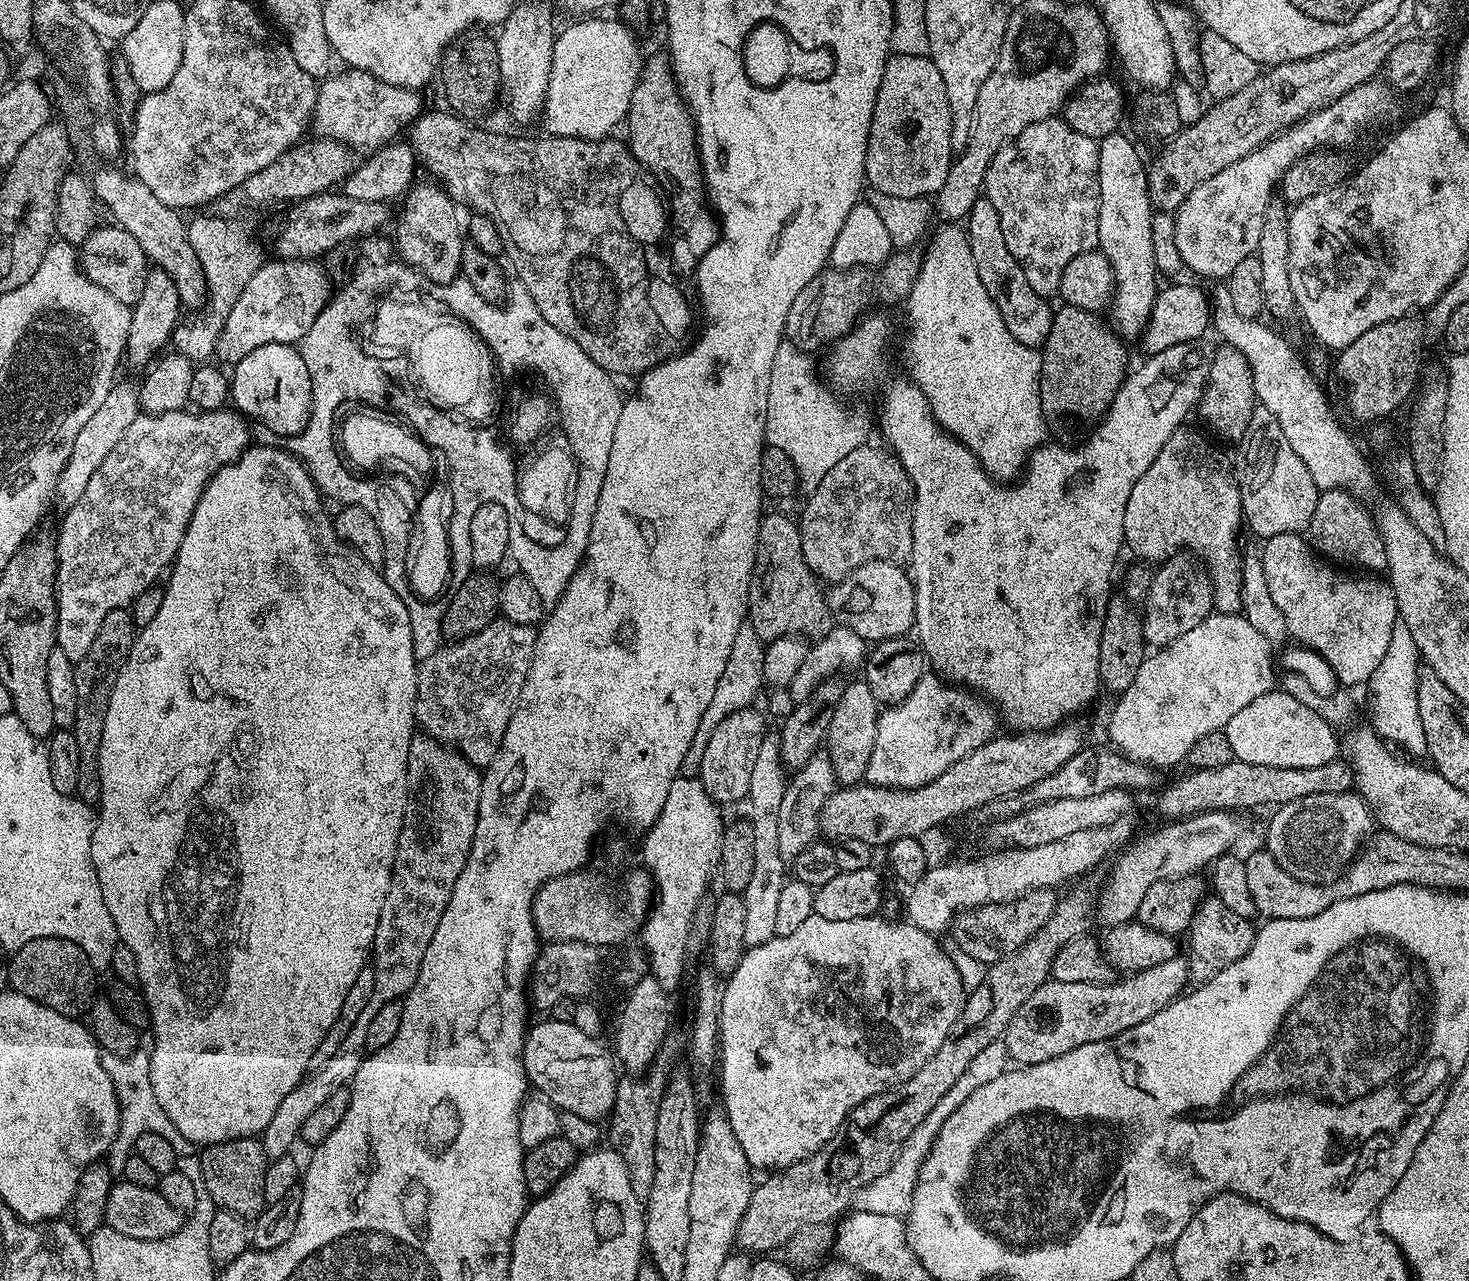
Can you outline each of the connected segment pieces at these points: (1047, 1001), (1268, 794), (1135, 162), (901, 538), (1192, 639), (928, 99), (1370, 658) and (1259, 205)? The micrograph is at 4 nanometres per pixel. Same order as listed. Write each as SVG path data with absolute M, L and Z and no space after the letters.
M1179 955L1170 958L1170 962L1158 962L1158 966L1103 984L1058 982L1050 978L1018 1006L1004 1031L1002 1045L1021 1065L1058 1058L1058 1054L1070 1054L1078 1046L1109 1040L1122 1034L1122 1030L1138 1026L1138 1022L1146 1022L1146 1018L1154 1018L1158 1010L1175 1002L1189 987L1187 984L1188 964Z
M1233 758L1226 766L1214 770L1201 768L1189 771L1189 776L1176 780L1156 800L1156 808L1165 821L1183 820L1198 816L1201 812L1239 813L1239 808L1275 809L1298 798L1310 798L1310 794L1342 794L1353 791L1352 765L1347 759L1337 758L1322 766L1287 768L1286 766L1254 766L1254 762L1242 762Z
M1123 131L1099 141L1098 150L1098 251L1106 254L1114 270L1116 291L1112 297L1111 327L1117 336L1139 337L1152 313L1158 291L1151 222L1154 209L1148 197L1146 160L1124 137Z
M865 446L854 450L851 454L846 454L846 458L842 458L842 462L838 462L838 466L834 466L834 470L830 470L830 474L826 474L826 478L822 478L822 482L818 482L816 489L805 499L808 501L804 504L804 513L798 516L800 533L802 534L802 554L806 558L806 566L810 566L810 570L814 573L816 579L821 582L827 582L829 585L839 584L841 580L845 580L845 578L856 572L858 566L862 566L866 562L889 560L891 564L900 564L911 557L912 501L914 499L912 479L909 478L906 470L902 467L899 460L892 455L891 451L885 450L883 447L881 448Z
M1213 611L1212 615L1207 616L1202 622L1198 622L1198 626L1186 630L1186 634L1182 634L1182 638L1170 642L1165 648L1145 655L1142 666L1138 666L1138 675L1134 678L1134 682L1130 682L1130 686L1125 692L1119 693L1117 700L1120 701L1112 708L1112 717L1108 720L1108 736L1112 739L1111 747L1128 760L1137 760L1140 764L1149 765L1156 770L1172 768L1175 764L1183 765L1190 754L1190 746L1194 746L1194 742L1198 742L1198 738L1206 738L1206 734L1221 731L1228 725L1230 718L1234 718L1234 714L1238 714L1238 710L1250 706L1250 702L1254 702L1254 698L1262 698L1262 694L1271 692L1277 687L1278 676L1276 680L1275 674L1272 673L1272 666L1274 670L1273 644L1254 630L1254 626L1247 621L1243 614Z
M893 55L884 67L882 86L878 86L878 98L874 102L874 114L870 118L870 134L866 146L866 166L864 174L867 183L875 191L890 194L894 198L932 198L938 190L942 190L942 182L946 182L948 171L952 165L952 119L950 118L950 102L946 102L946 86L942 83L942 74L938 74L938 66L928 56L897 56Z
M1295 532L1278 534L1263 541L1262 547L1264 550L1259 556L1264 564L1266 583L1275 605L1286 620L1289 637L1297 645L1304 645L1305 648L1310 648L1321 655L1333 667L1341 685L1367 685L1374 670L1378 670L1378 662L1386 658L1386 646L1390 646L1390 634L1394 634L1394 626L1398 623L1396 599L1392 593L1391 583L1376 574L1353 574L1351 571L1333 566L1327 559L1317 555L1311 543L1303 535Z
M1383 79L1368 80L1362 86L1354 86L1350 94L1342 94L1338 102L1330 102L1330 106L1290 125L1246 158L1226 166L1226 170L1218 170L1214 178L1206 178L1174 213L1174 235L1185 269L1216 280L1212 282L1227 281L1230 270L1242 258L1255 253L1262 214L1266 214L1266 206L1274 199L1289 166L1317 150L1350 147L1395 114L1396 99L1397 93Z

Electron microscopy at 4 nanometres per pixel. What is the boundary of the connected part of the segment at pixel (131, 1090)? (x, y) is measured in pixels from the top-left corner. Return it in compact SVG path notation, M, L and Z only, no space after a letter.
M137 1050L128 1056L101 1051L100 1057L106 1074L110 1074L110 1082L114 1082L120 1107L120 1133L116 1135L112 1149L108 1151L106 1157L106 1163L112 1169L113 1177L123 1177L126 1158L135 1149L142 1134L159 1134L161 1138L166 1138L177 1158L193 1155L194 1146L186 1138L182 1138L182 1134L178 1134L178 1126L174 1126L174 1122L166 1118L166 1110L162 1110L158 1097L154 1094L154 1086L150 1083L151 1055L143 1050Z

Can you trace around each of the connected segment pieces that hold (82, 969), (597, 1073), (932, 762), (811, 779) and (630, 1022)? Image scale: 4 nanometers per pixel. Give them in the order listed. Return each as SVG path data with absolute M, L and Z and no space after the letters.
M43 936L26 942L26 946L11 953L8 962L8 983L11 991L63 1016L83 1017L92 1007L97 992L92 964L80 948L83 947L77 941L62 936Z
M553 1018L529 1029L523 1046L523 1066L529 1085L559 1111L578 1114L584 1119L601 1121L611 1113L616 1088L615 1059L597 1037L581 1032L576 1026Z
M926 674L920 684L900 704L885 707L878 718L878 730L874 734L874 754L870 754L870 766L864 780L877 788L917 788L934 782L938 774L950 770L954 762L966 758L978 746L990 742L997 735L998 712L985 697L955 684L945 682L939 675Z
M827 751L815 752L806 762L806 766L795 769L791 773L786 794L782 794L782 810L778 810L778 854L782 854L785 862L791 862L806 850L806 846L817 843L820 831L820 815L822 806L836 793L838 781L834 774L832 759Z
M651 975L627 989L624 1005L620 1008L620 1017L616 1020L616 1048L614 1056L622 1065L629 1077L644 1075L661 1055L660 1047L668 1036L668 1027L672 1024L672 1004L670 993L662 990L661 983Z

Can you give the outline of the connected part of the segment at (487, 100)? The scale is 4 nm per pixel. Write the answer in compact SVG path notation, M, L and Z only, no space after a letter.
M472 36L461 39L444 49L440 57L438 84L444 87L444 96L448 99L447 107L457 116L476 122L492 108L496 95L501 95L500 63L495 39L488 36Z

